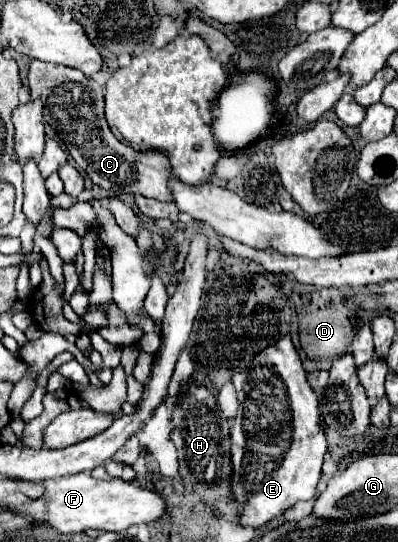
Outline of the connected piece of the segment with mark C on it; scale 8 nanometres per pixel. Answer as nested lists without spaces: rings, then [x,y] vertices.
[[[33,59],[29,67],[29,89],[31,99],[39,99],[45,105],[45,123],[57,131],[77,167],[83,169],[95,185],[123,195],[143,195],[157,201],[173,201],[169,181],[175,179],[175,175],[169,167],[169,159],[157,151],[135,151],[111,133],[103,113],[103,87],[99,83],[91,81],[91,77],[77,69]]]

